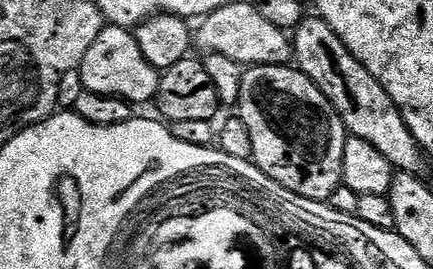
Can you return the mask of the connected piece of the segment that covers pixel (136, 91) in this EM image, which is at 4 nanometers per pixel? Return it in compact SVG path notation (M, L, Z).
M106 25L99 36L95 36L95 44L87 48L87 56L83 56L79 69L81 82L88 93L121 98L130 104L152 103L159 92L162 76L162 71L147 64L147 56L143 56L143 48L139 48L136 33L123 26Z

